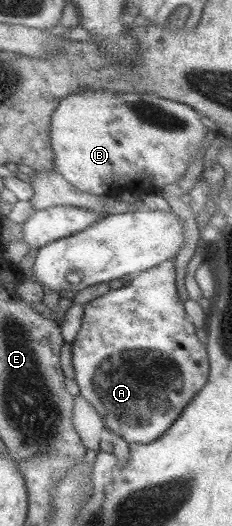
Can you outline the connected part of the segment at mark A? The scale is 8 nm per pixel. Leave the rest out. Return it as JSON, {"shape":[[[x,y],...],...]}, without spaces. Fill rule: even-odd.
{"shape":[[[174,257],[167,259],[155,265],[155,267],[146,269],[141,273],[136,274],[131,282],[127,286],[121,286],[118,289],[107,290],[107,293],[88,301],[83,306],[83,314],[81,317],[81,324],[76,336],[72,342],[72,369],[73,380],[79,387],[79,395],[97,411],[97,415],[103,420],[104,427],[108,427],[110,430],[119,435],[123,441],[129,444],[147,444],[151,441],[159,439],[163,433],[167,432],[167,428],[179,418],[179,415],[183,412],[183,409],[189,404],[189,401],[205,386],[208,379],[208,355],[205,349],[205,345],[201,344],[195,336],[194,325],[186,318],[184,307],[181,300],[177,296],[177,290],[175,290],[175,276],[176,271],[173,267]]]}

